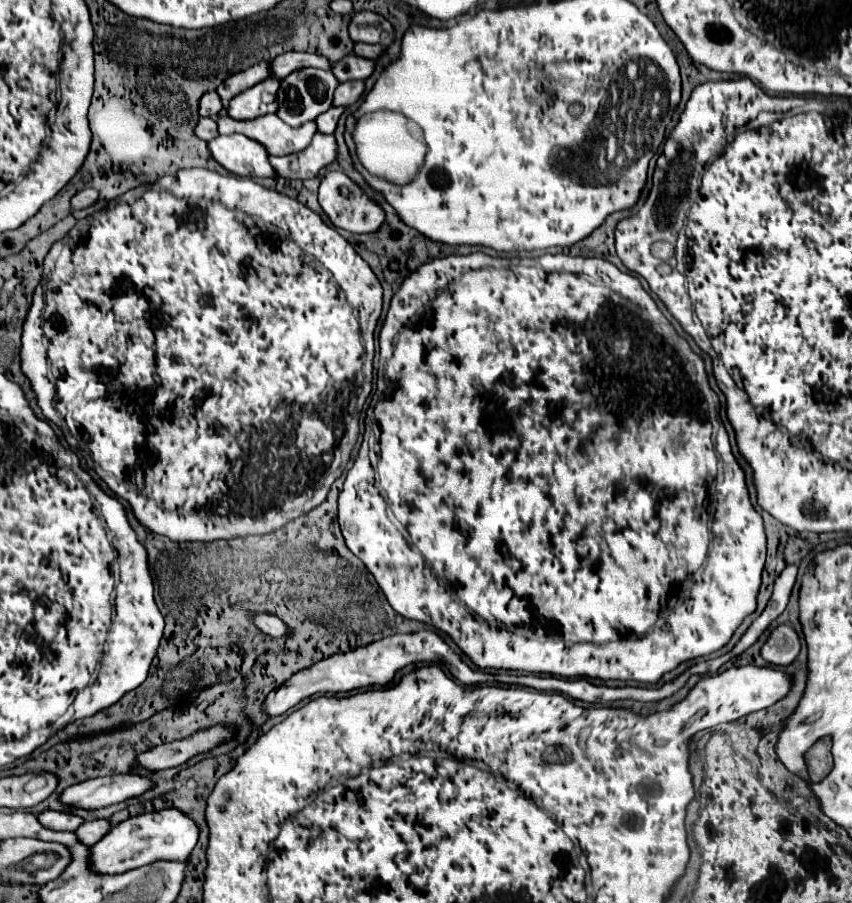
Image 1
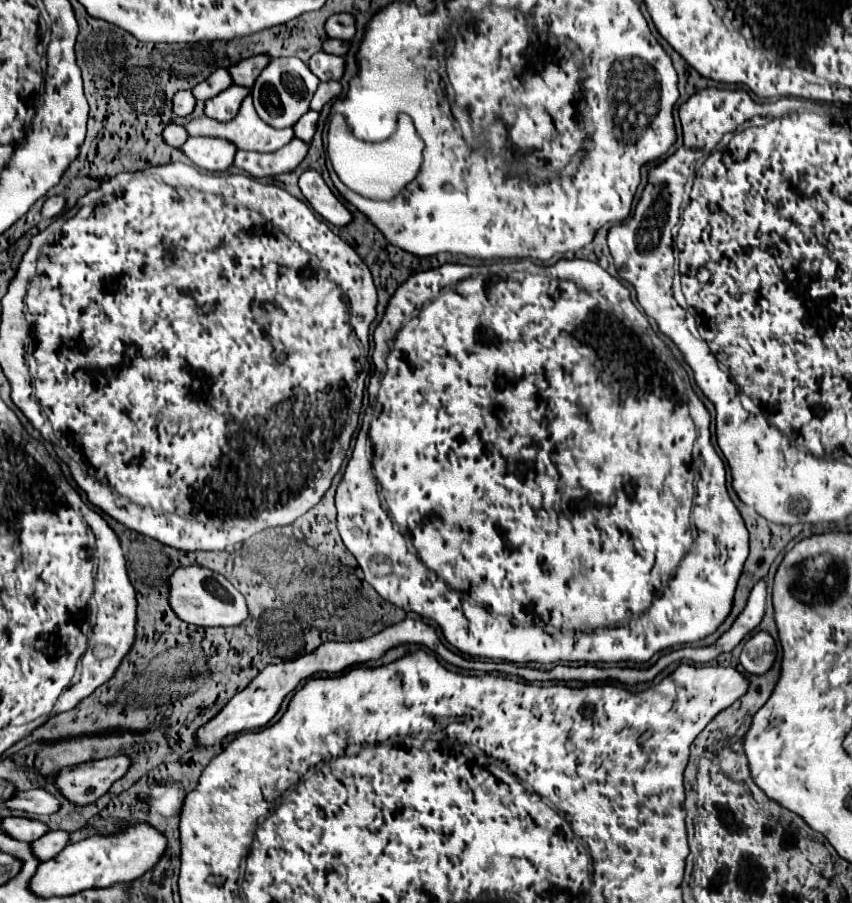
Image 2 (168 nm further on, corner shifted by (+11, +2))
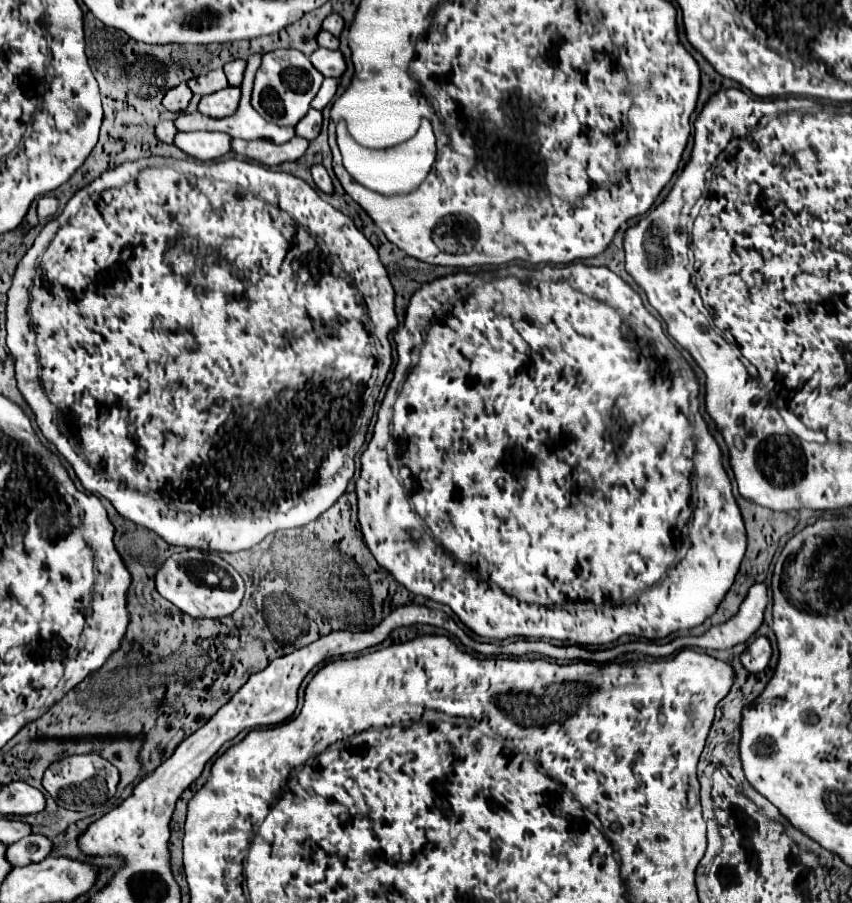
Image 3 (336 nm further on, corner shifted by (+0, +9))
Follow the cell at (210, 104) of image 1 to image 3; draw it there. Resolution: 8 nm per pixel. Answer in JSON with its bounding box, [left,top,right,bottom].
[163,83,191,111]

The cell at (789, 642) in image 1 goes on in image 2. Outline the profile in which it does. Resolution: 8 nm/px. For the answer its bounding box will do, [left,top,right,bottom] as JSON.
[740,630,776,674]

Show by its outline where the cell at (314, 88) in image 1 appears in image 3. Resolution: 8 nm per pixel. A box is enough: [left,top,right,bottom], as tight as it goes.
[251,49,323,125]

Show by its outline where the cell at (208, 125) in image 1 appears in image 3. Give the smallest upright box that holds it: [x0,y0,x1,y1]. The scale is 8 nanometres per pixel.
[155,121,177,143]

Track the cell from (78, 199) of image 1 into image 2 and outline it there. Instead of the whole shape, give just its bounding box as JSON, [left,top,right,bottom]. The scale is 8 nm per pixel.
[42,196,66,218]

